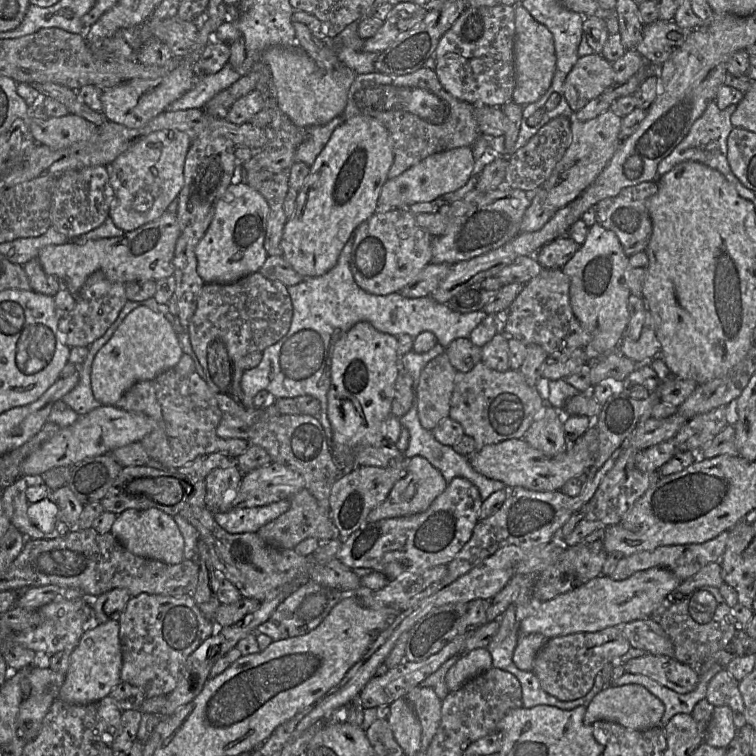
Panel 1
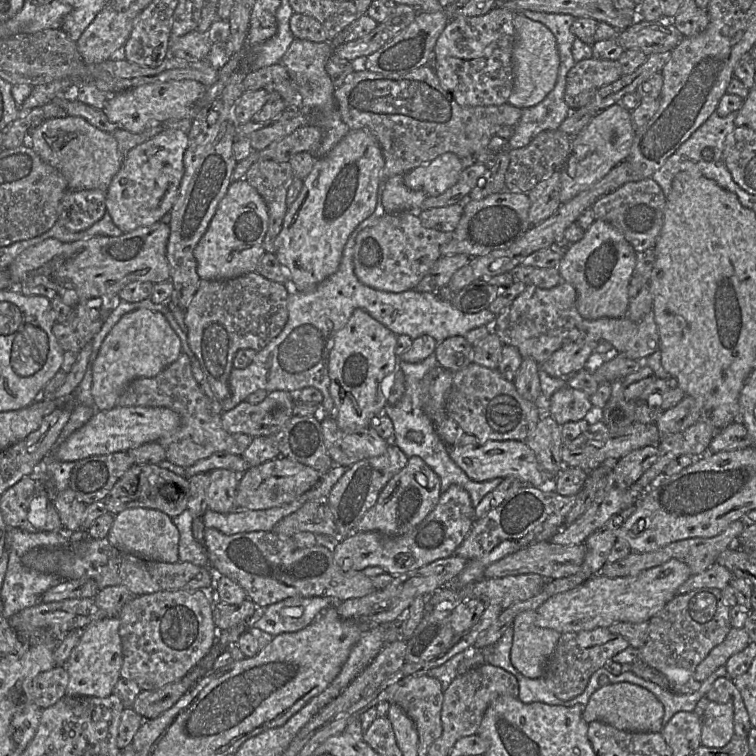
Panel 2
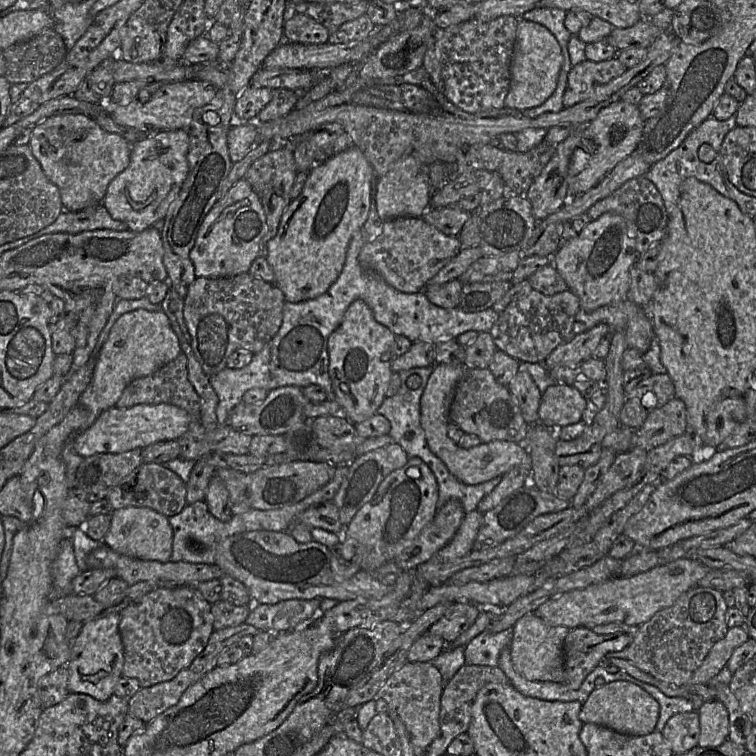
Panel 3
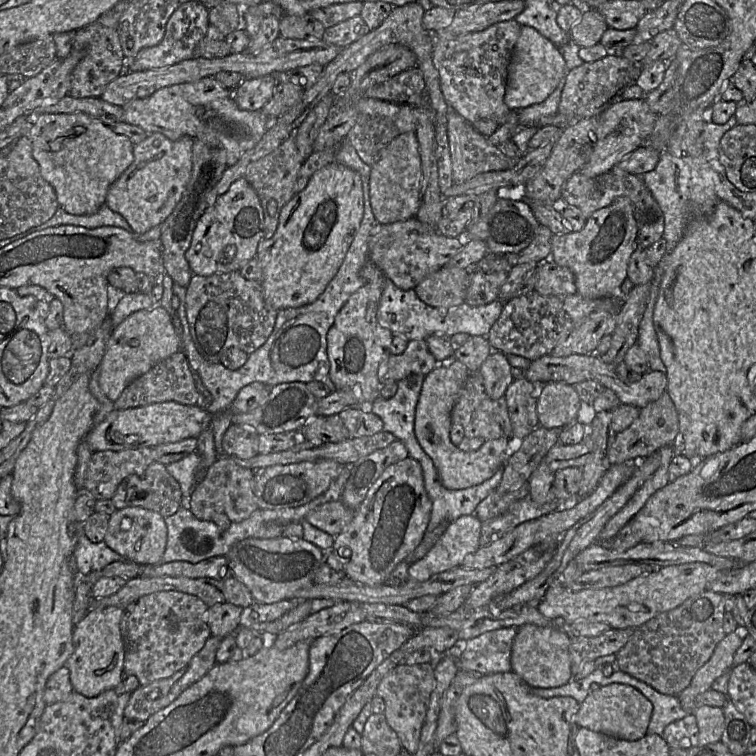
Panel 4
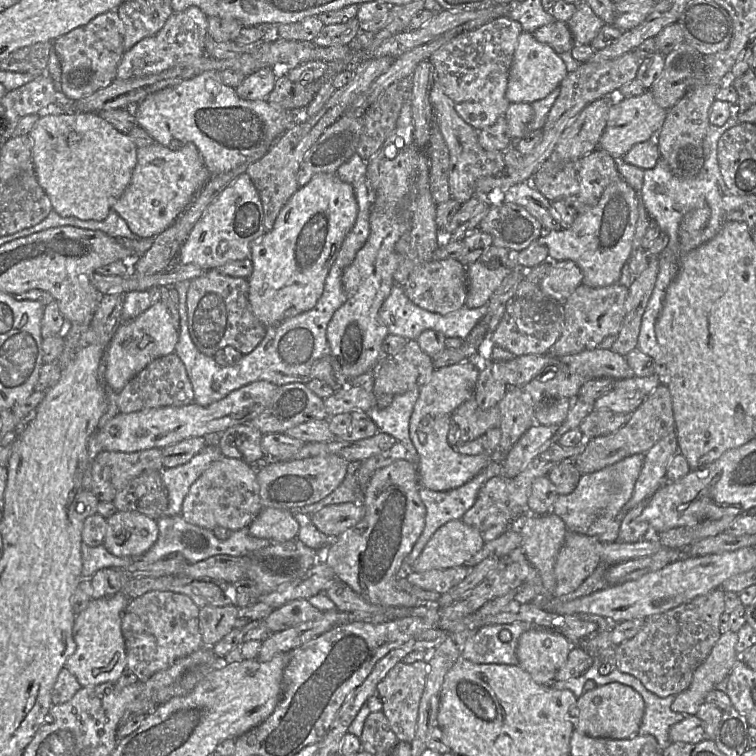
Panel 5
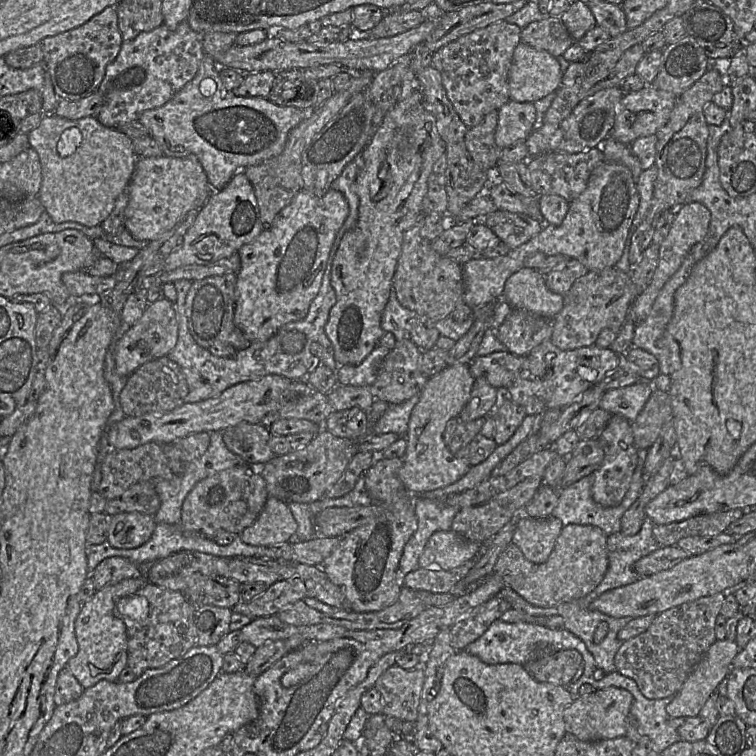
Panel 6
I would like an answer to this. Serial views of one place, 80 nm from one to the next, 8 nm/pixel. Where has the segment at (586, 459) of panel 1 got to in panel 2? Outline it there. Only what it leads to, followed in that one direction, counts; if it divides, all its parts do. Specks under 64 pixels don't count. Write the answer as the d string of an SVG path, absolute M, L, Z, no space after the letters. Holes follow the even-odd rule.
M491 440L477 447L451 445L448 446L448 453L451 459L474 481L483 482L494 478L504 479L506 477L514 477L520 480L523 485L547 487L553 488L554 490L556 475L542 470L534 452L526 442L516 440Z

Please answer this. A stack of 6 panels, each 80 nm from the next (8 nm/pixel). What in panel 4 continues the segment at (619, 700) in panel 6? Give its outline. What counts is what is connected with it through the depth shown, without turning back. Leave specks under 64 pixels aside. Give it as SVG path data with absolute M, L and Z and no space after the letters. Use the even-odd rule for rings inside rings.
M613 683L587 696L576 715L576 724L618 739L637 741L647 735L652 713L652 702L638 689L627 684Z

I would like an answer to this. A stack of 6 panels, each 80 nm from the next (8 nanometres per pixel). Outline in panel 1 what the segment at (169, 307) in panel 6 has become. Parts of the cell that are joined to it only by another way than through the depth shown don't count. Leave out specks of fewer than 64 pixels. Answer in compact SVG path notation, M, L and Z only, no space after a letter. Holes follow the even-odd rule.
M146 306L132 310L92 362L91 388L102 405L115 405L136 382L151 380L174 367L183 354L173 325L160 313Z

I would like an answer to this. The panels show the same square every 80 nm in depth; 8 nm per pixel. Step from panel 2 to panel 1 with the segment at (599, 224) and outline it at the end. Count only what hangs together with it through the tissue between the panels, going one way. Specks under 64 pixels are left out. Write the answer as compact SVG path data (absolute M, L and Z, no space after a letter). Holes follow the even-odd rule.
M598 222L589 228L586 240L561 268L570 279L570 305L572 312L592 339L584 348L597 356L606 355L618 349L625 336L629 322L628 298L631 295L627 282L622 278L629 265L629 257L613 231Z

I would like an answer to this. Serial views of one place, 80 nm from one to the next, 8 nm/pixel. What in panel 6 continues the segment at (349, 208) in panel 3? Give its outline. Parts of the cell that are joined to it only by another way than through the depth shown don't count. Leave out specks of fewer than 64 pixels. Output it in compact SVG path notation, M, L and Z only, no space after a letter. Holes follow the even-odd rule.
M331 188L317 196L301 190L276 216L270 228L264 229L251 243L241 247L238 251L241 267L236 273L234 323L248 340L266 341L285 324L306 317L311 302L320 290L333 242L348 215L349 204L341 192Z

